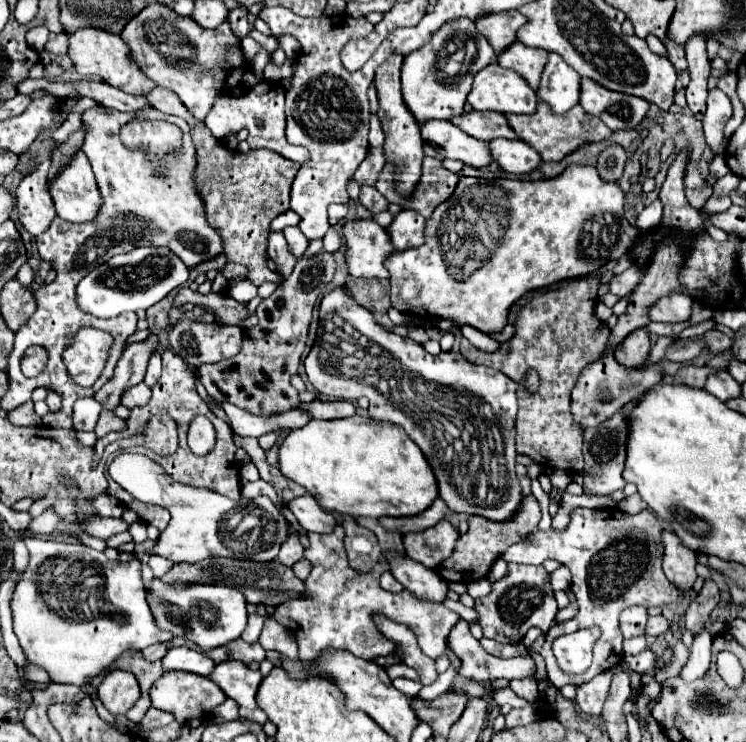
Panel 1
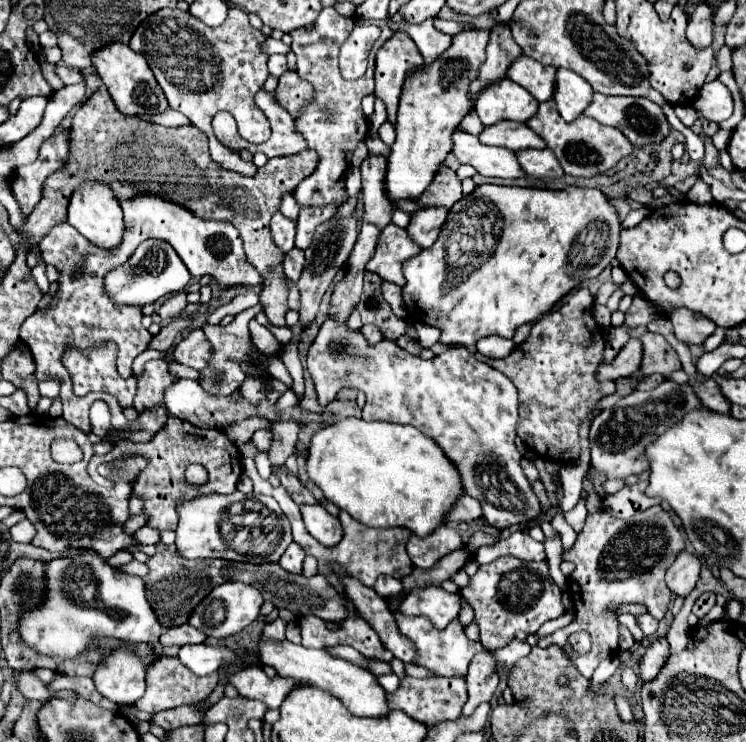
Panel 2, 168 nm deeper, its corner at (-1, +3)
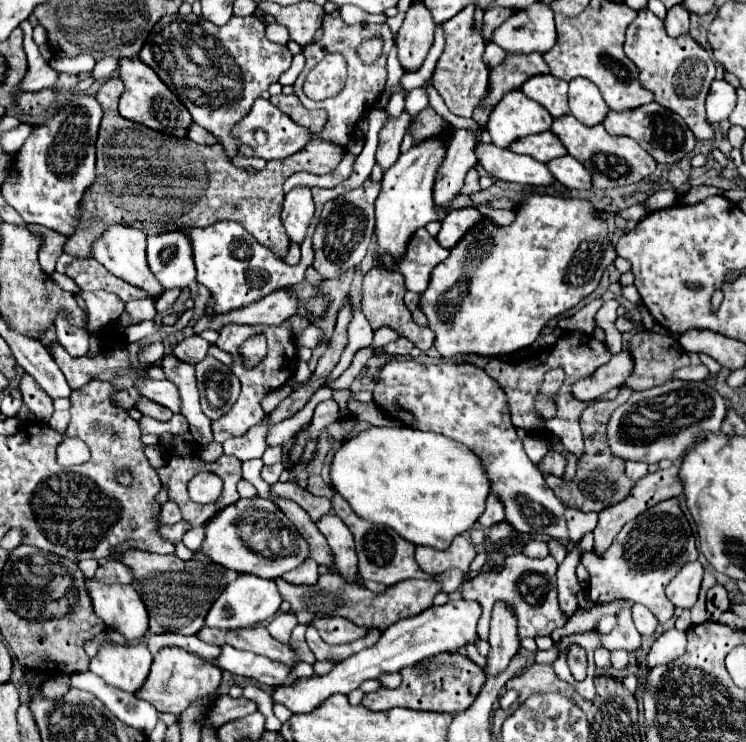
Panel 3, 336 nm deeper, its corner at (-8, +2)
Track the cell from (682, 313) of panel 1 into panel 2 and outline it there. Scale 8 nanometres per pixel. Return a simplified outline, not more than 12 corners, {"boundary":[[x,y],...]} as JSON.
{"boundary":[[676,310],[668,318],[676,338],[686,344],[704,344],[716,332],[712,320]]}

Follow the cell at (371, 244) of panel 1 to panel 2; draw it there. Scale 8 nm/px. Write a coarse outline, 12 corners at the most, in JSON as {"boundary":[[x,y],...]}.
{"boundary":[[388,224],[368,270],[398,286],[402,264],[422,252],[408,232]]}

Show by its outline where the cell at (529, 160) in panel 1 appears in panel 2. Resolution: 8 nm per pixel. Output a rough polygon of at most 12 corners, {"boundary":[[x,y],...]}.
{"boundary":[[516,152],[522,170],[538,178],[562,178],[554,152]]}

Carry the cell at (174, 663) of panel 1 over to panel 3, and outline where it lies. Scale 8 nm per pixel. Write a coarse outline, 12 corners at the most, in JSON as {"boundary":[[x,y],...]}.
{"boundary":[[221,645],[209,659],[223,671],[263,685],[291,685],[291,667]]}

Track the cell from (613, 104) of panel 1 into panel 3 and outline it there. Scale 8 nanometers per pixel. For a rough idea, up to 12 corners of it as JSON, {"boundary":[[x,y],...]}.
{"boundary":[[655,101],[609,111],[609,135],[635,139],[659,163],[679,161],[695,135]]}

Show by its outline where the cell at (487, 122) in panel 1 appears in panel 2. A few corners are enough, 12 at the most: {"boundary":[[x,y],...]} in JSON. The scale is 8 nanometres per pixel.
{"boundary":[[494,124],[478,138],[512,152],[546,148],[526,124]]}

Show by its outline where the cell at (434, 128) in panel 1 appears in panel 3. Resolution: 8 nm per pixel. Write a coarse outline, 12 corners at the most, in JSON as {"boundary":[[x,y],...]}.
{"boundary":[[477,143],[477,163],[495,179],[523,185],[555,181],[529,155]]}

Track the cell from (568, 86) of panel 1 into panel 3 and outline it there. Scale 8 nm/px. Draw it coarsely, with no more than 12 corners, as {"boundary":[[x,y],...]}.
{"boundary":[[585,77],[569,81],[571,115],[585,125],[609,111],[599,89]]}

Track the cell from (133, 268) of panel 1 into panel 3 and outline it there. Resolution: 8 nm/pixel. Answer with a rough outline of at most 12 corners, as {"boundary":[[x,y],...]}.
{"boundary":[[185,233],[147,237],[147,263],[165,291],[195,283]]}

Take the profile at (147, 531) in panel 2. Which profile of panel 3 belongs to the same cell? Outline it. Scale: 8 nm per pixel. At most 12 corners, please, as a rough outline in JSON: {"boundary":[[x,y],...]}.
{"boundary":[[185,521],[175,525],[161,525],[161,537],[179,543],[189,525]]}

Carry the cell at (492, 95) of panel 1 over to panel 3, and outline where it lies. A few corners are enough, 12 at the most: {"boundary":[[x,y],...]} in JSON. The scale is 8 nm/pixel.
{"boundary":[[509,91],[485,129],[505,149],[519,137],[547,131],[543,105]]}

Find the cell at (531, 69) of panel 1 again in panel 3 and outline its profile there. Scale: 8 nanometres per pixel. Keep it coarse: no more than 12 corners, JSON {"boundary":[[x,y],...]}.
{"boundary":[[529,77],[521,91],[553,117],[569,113],[567,81]]}

